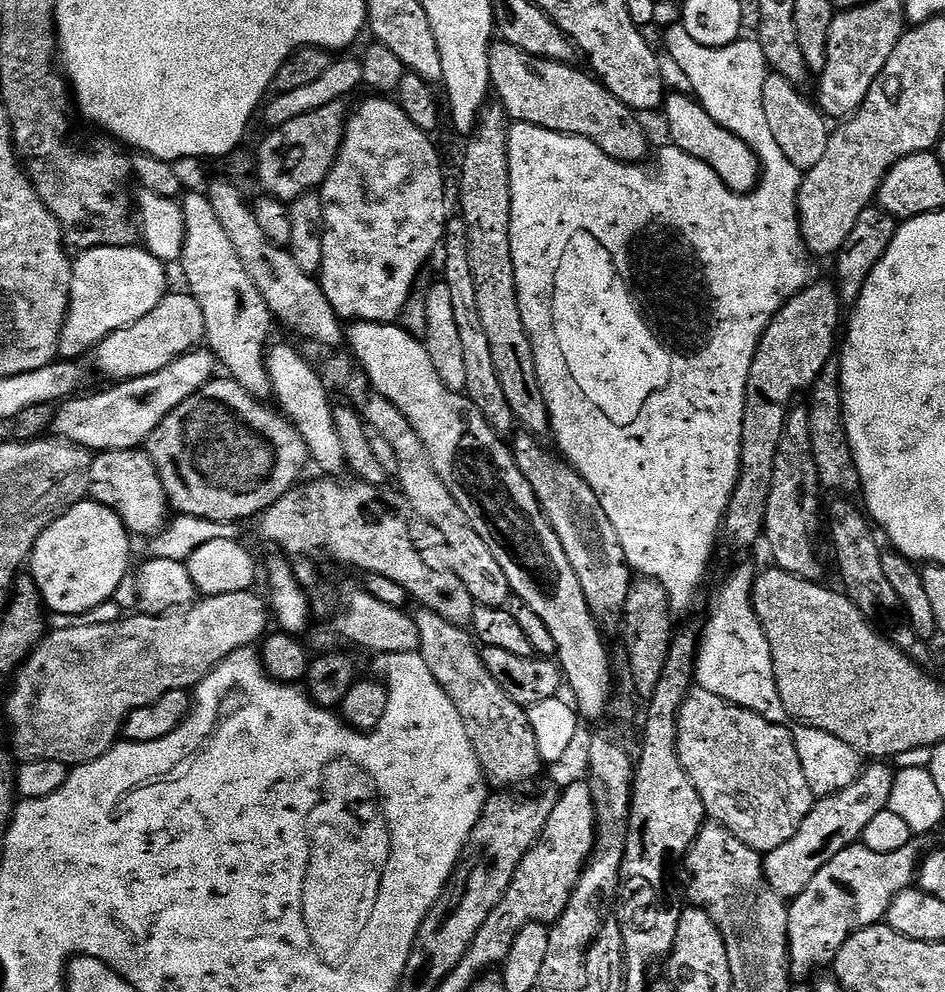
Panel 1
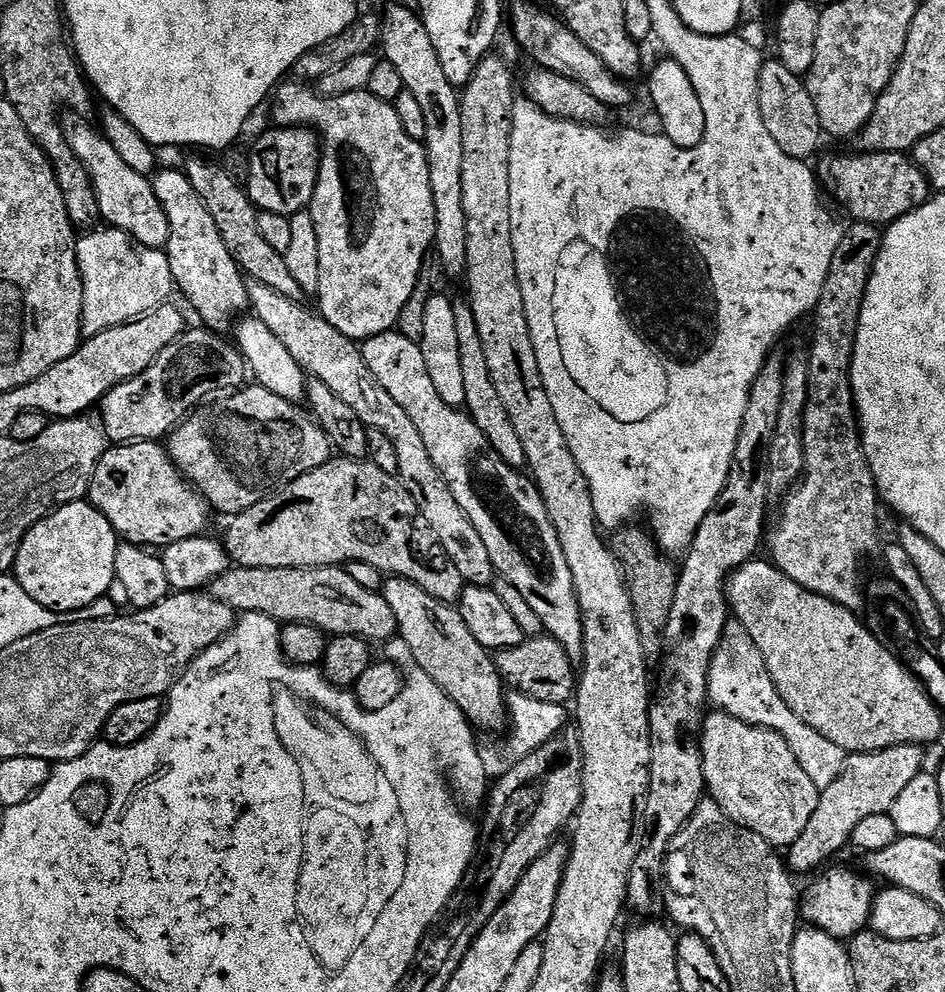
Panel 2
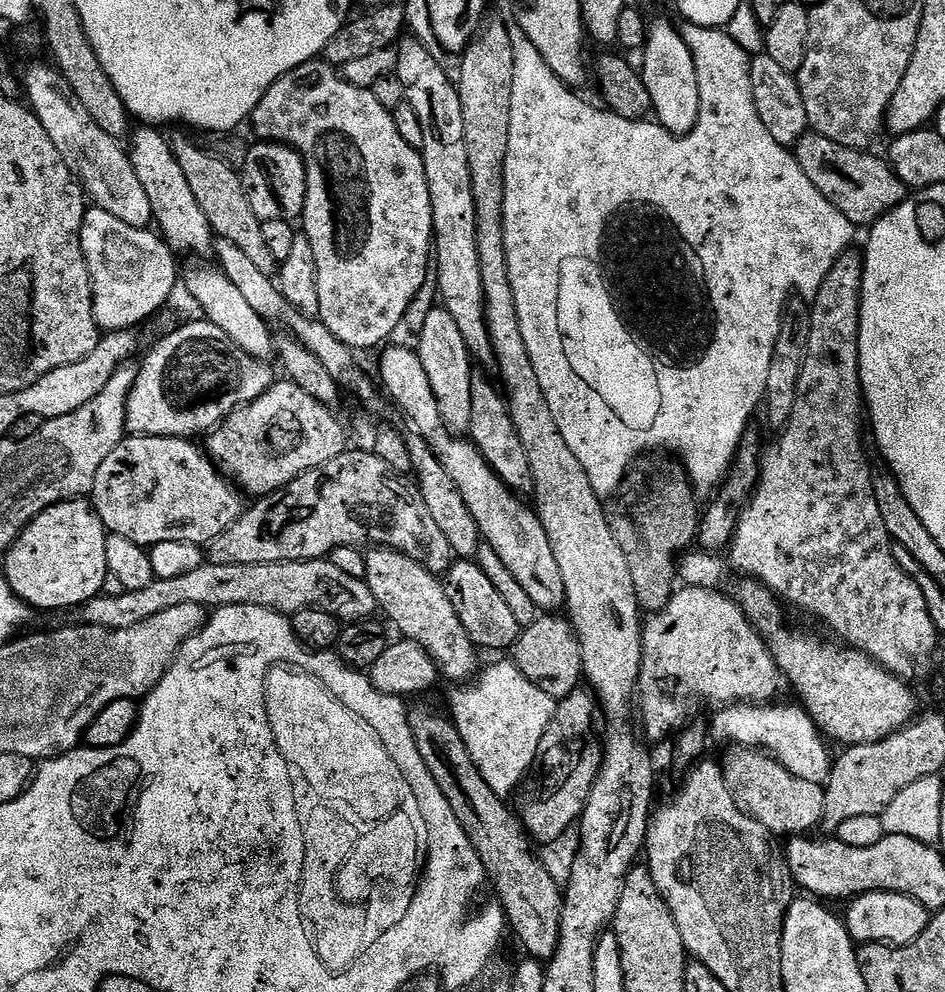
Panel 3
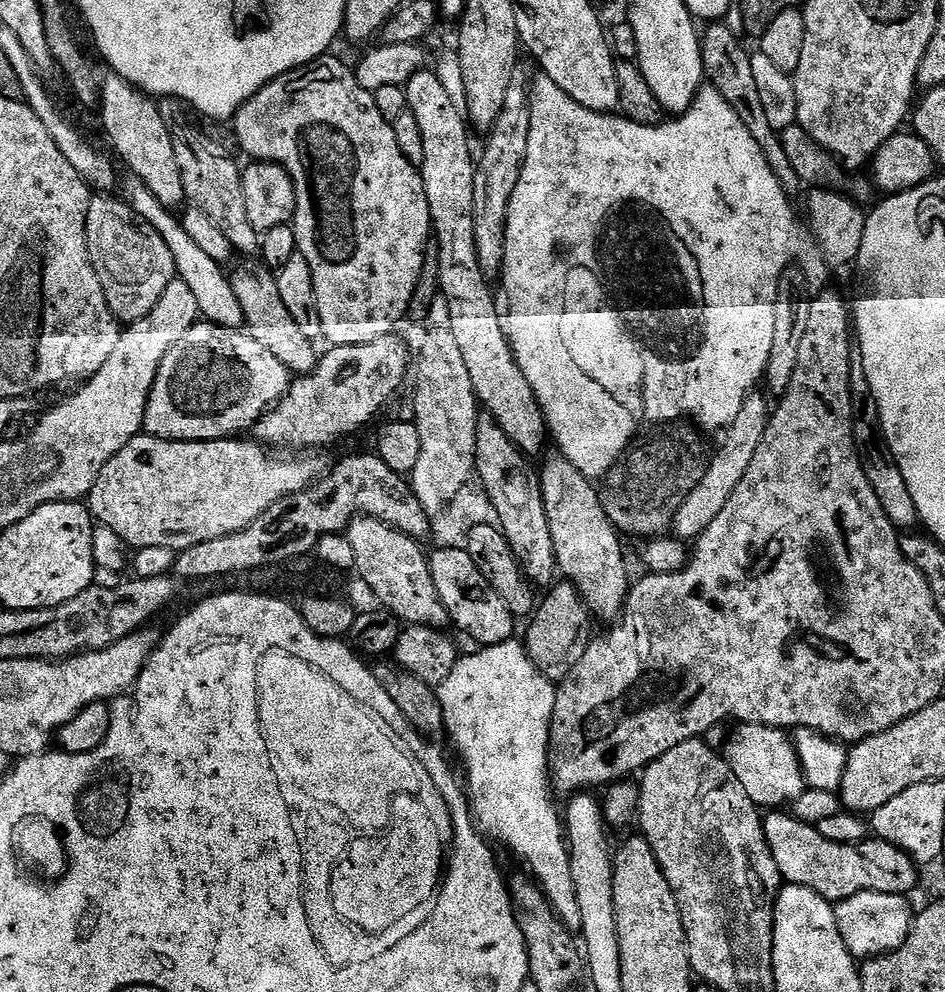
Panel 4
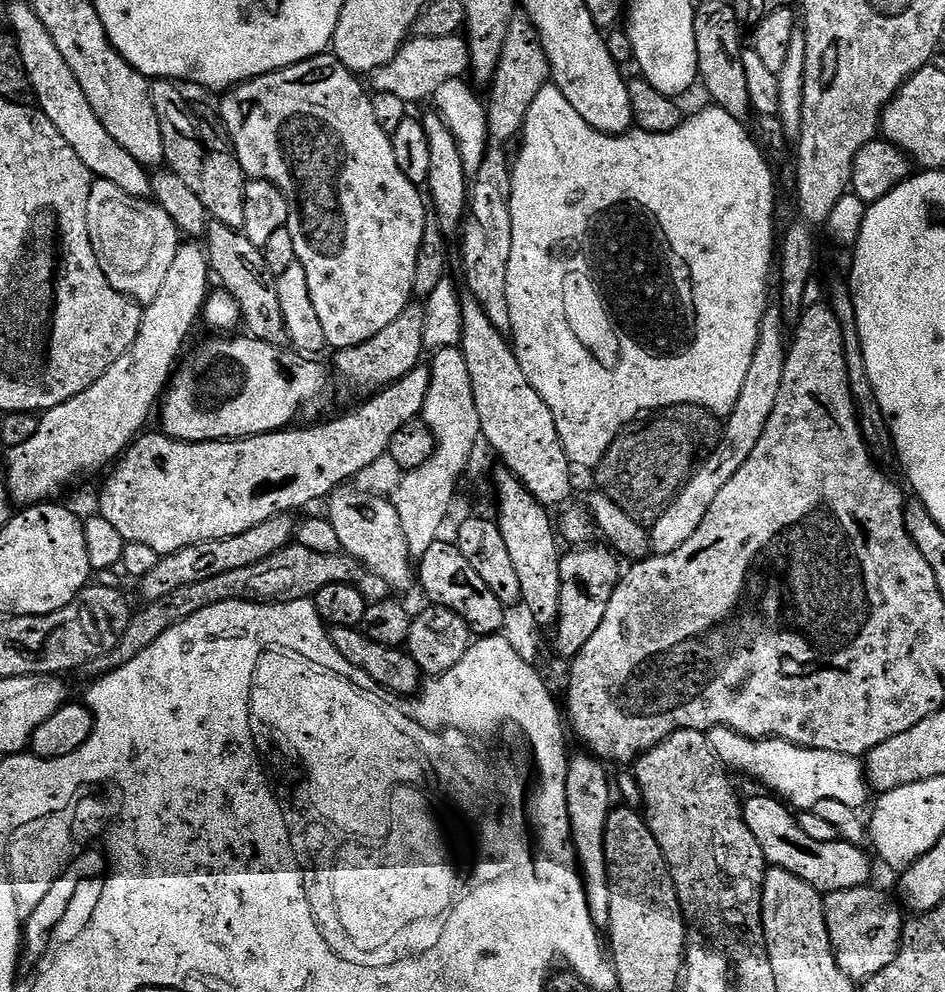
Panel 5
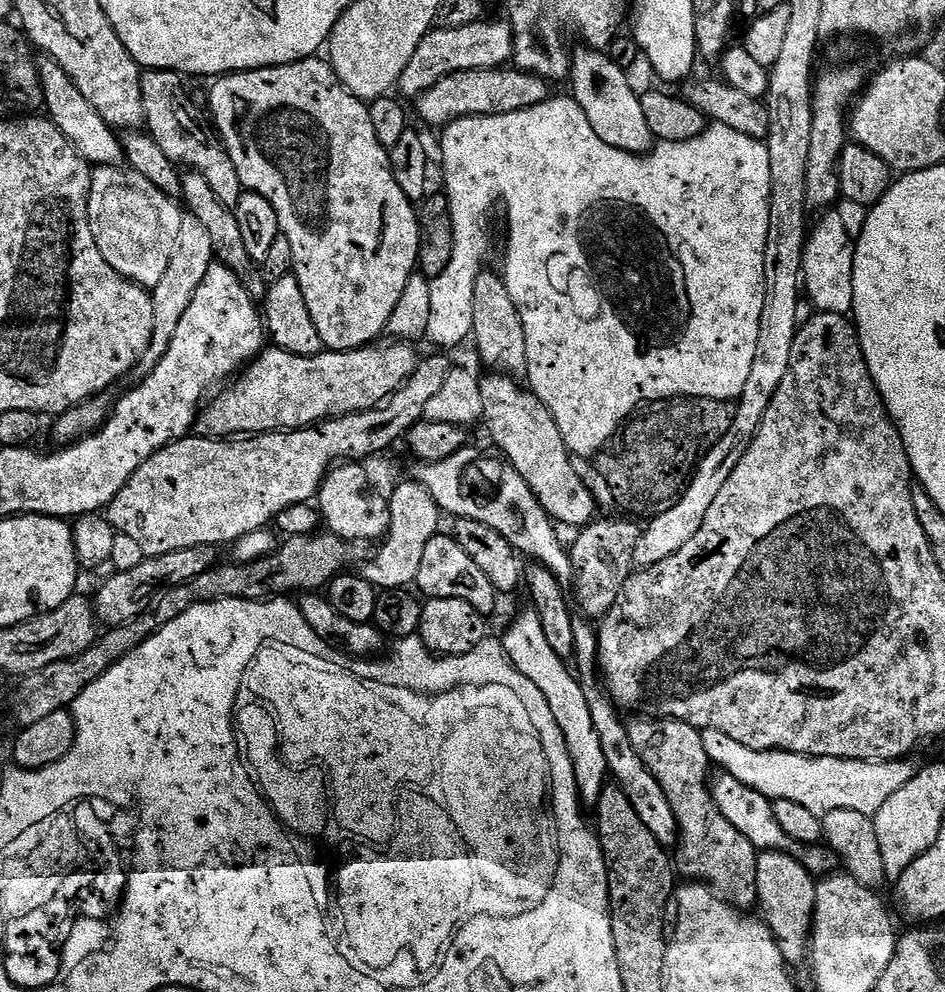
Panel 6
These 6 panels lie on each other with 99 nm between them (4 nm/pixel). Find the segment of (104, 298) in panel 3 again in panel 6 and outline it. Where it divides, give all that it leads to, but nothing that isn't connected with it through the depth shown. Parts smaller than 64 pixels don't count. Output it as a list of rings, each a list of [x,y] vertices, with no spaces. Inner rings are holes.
[[[93,167],[88,217],[102,258],[106,258],[106,262],[127,280],[149,290],[156,288],[166,274],[166,266],[170,266],[174,246],[178,246],[182,208],[176,203],[173,197],[158,190],[154,182],[142,178],[142,174],[130,167]]]

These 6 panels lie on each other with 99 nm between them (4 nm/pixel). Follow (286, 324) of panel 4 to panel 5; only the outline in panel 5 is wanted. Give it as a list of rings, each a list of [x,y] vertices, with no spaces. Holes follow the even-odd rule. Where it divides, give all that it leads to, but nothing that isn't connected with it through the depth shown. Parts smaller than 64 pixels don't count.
[[[212,220],[206,233],[206,251],[211,275],[220,279],[219,287],[238,302],[240,319],[247,335],[254,340],[279,344],[288,344],[286,324],[282,318],[282,306],[278,303],[276,285],[264,271],[264,253],[244,237],[243,231]]]

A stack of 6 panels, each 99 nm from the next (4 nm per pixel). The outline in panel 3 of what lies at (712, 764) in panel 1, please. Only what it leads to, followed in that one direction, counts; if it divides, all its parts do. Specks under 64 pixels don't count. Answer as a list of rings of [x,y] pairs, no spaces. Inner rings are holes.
[[[732,750],[722,760],[724,781],[748,815],[753,816],[773,837],[795,838],[813,830],[824,818],[824,789],[806,778],[790,774],[774,757],[759,750]]]

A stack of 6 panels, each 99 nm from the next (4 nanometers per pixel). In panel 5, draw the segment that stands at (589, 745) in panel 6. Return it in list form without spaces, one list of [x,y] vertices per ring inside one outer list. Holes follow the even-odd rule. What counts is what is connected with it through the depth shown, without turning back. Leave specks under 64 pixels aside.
[[[591,754],[573,755],[566,770],[566,810],[570,810],[570,830],[572,845],[576,847],[576,863],[584,878],[586,902],[590,908],[592,921],[600,930],[607,929],[610,914],[610,886],[606,866],[606,818],[614,807],[614,788],[608,785],[605,761]]]

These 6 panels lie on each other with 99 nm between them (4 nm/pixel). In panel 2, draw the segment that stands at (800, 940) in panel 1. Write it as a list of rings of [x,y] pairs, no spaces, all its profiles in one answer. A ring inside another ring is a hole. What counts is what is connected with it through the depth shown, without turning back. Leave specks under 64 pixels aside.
[[[831,868],[821,871],[815,877],[817,880],[805,892],[803,889],[799,897],[800,918],[805,925],[822,930],[838,941],[847,942],[869,927],[877,889],[872,888],[873,881],[863,871]]]

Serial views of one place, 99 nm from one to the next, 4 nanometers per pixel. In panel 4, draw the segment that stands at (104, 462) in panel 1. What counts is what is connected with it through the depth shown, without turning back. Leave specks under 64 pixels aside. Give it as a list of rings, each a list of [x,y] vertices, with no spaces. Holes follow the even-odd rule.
[[[141,434],[135,436],[133,440],[126,446],[122,446],[122,450],[118,450],[118,454],[114,454],[114,458],[110,458],[110,462],[106,462],[106,466],[102,466],[102,474],[98,474],[98,482],[94,482],[94,486],[86,497],[89,512],[92,513],[97,525],[114,530],[114,534],[118,534],[118,538],[122,538],[129,549],[145,548],[146,546],[166,546],[173,550],[189,548],[190,546],[198,546],[198,542],[210,542],[210,538],[226,538],[226,534],[234,534],[238,530],[242,530],[246,526],[250,526],[250,522],[254,522],[254,518],[258,518],[266,510],[270,510],[270,506],[274,506],[274,502],[278,502],[283,496],[290,494],[298,494],[302,490],[306,490],[311,484],[315,484],[321,476],[325,475],[326,463],[324,464],[323,455],[320,454],[288,454],[283,460],[281,453],[276,450],[269,450],[265,445],[257,442],[255,439],[249,438],[229,438],[226,440],[163,440],[157,436],[149,436]]]

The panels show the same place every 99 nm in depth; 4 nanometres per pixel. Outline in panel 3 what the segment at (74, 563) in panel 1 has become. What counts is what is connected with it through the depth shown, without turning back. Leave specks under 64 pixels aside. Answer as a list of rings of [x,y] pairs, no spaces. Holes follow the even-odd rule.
[[[77,498],[74,500],[63,500],[61,504],[50,506],[42,514],[38,514],[38,518],[34,518],[22,530],[20,537],[8,547],[7,552],[3,553],[2,570],[6,574],[6,578],[10,582],[10,586],[14,590],[14,594],[18,594],[18,598],[23,600],[28,605],[29,609],[36,610],[36,608],[76,608],[88,603],[94,597],[101,595],[105,591],[104,583],[109,583],[110,577],[108,574],[108,567],[106,566],[106,542],[109,538],[109,531],[104,527],[104,524],[98,518],[98,514],[92,509],[91,503],[87,499]]]

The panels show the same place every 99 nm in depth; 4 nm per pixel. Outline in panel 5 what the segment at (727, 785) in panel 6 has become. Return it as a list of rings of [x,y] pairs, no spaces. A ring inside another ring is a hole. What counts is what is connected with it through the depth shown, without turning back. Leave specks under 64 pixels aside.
[[[772,794],[763,795],[752,796],[749,800],[743,801],[744,821],[746,826],[750,826],[750,834],[758,838],[758,846],[762,846],[764,859],[771,867],[786,870],[794,874],[794,878],[802,878],[802,882],[814,886],[814,890],[821,894],[863,888],[869,883],[869,853],[867,851],[864,853],[863,847],[842,839],[818,842],[808,837],[802,831],[793,809],[785,801]]]

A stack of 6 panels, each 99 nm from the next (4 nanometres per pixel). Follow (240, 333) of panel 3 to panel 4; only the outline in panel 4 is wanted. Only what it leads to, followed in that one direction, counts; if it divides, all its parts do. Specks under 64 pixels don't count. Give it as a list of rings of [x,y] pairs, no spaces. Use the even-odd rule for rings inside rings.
[[[129,175],[127,179],[128,181],[124,184],[124,193],[122,193],[123,199],[141,220],[154,226],[154,230],[158,230],[158,234],[162,234],[162,242],[166,242],[166,246],[170,246],[176,276],[182,282],[186,282],[186,286],[190,286],[190,291],[198,301],[201,317],[207,323],[222,325],[224,328],[240,328],[244,323],[244,315],[238,304],[238,298],[235,297],[231,279],[224,272],[225,269],[212,258],[207,257],[206,253],[186,235],[183,223],[177,217],[176,220],[172,217],[175,215],[170,209],[162,206],[162,202],[158,202],[158,198],[154,198],[154,194],[150,194],[150,190],[137,176]]]

